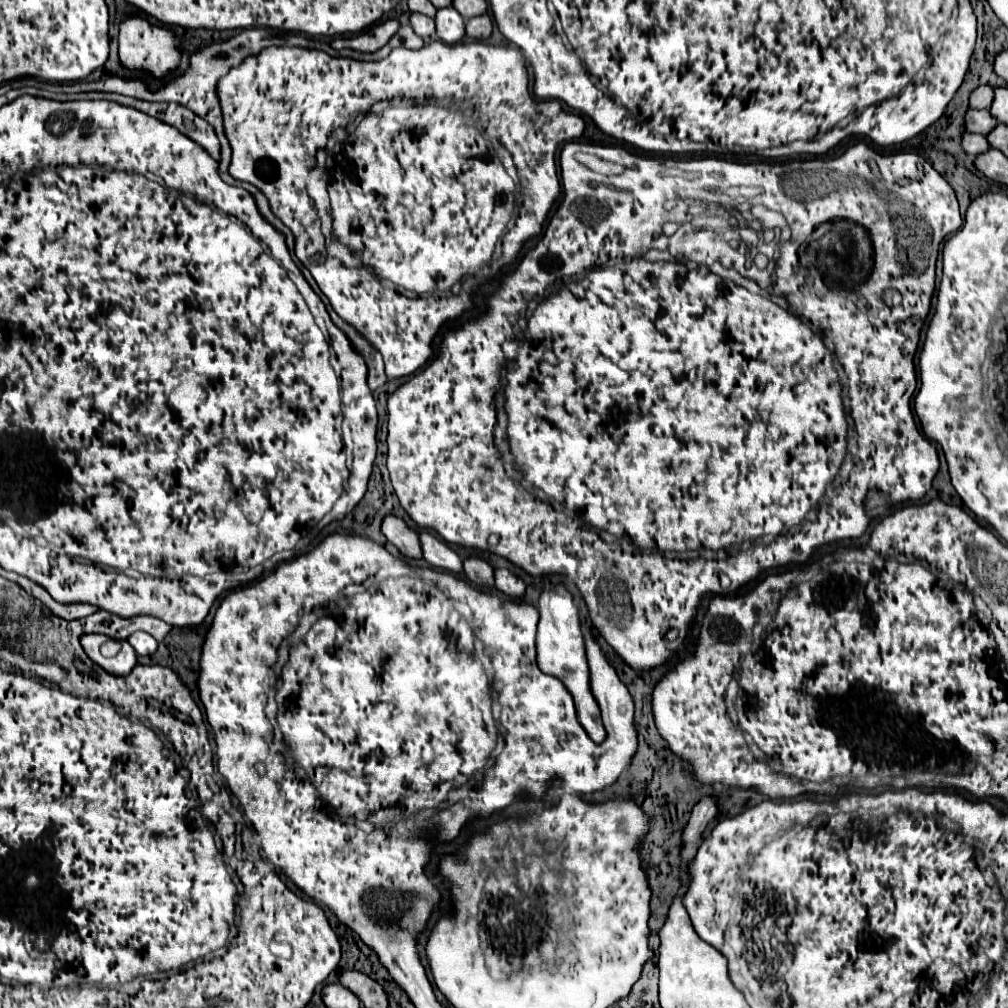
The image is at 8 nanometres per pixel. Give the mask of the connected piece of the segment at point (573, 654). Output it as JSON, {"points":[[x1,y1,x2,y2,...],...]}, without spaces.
{"points":[[556,586,550,592,542,592,538,600,538,610,540,610,540,622,538,622,538,636,536,636,536,648,538,648,538,666,556,676,566,690,572,694,576,712,578,712,578,722,586,730,586,734,600,744,606,738,602,718,600,718,600,708,598,702,592,694,590,688,590,670,588,670,588,658,586,658,586,646,584,646,584,636,578,620,578,610,572,602,572,594,564,586]]}

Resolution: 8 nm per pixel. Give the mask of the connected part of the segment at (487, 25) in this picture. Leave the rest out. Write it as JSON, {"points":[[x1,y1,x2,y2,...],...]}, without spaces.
{"points":[[480,14,466,22,466,36,472,40,486,40,492,34,492,20,488,14]]}

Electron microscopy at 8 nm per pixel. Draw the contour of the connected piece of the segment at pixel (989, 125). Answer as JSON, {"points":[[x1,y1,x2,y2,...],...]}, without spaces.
{"points":[[970,110,966,114,966,130,976,134,986,134,996,128,998,120,988,110]]}

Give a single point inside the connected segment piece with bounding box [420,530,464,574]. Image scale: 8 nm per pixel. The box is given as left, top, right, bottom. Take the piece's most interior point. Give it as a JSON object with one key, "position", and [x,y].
{"position":[438,554]}

